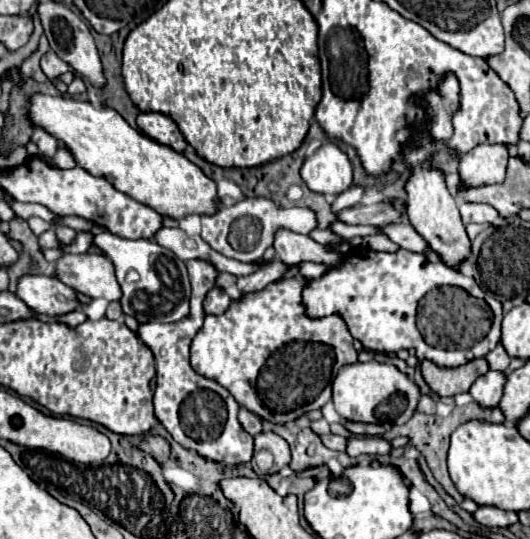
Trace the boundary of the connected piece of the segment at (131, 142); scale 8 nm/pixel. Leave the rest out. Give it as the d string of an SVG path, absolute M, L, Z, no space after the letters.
M33 93L29 97L27 119L33 127L41 127L53 135L87 173L105 177L117 191L155 209L159 215L181 219L193 213L205 215L217 211L215 183L183 153L133 129L115 109L95 109L89 101Z

